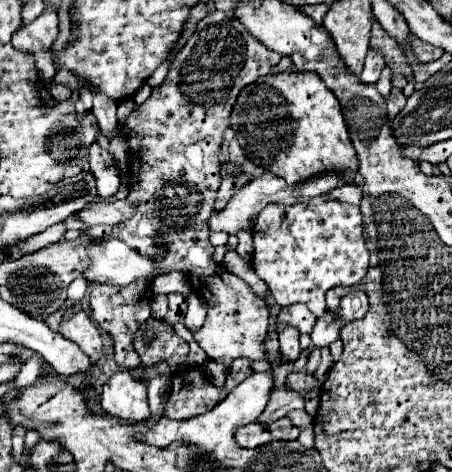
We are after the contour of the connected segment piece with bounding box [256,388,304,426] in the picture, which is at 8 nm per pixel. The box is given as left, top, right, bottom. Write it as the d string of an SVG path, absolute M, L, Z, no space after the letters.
M280 388L280 390L272 390L270 398L268 398L268 404L264 408L264 412L260 414L260 418L256 422L260 422L262 426L268 426L280 418L284 418L290 410L304 410L304 398L296 392L290 392L286 388Z

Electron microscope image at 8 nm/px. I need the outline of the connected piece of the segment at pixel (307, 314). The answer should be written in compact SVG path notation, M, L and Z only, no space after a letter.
M294 304L294 306L280 310L280 314L274 318L274 326L278 326L278 324L288 324L288 326L298 328L298 332L310 334L316 324L316 316L306 306Z

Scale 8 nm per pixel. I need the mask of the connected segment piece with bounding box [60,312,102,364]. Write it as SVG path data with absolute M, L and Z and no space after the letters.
M76 312L70 320L60 324L60 334L72 342L76 342L88 358L92 358L92 364L98 362L102 356L102 338L100 330L94 326L90 316L86 312Z

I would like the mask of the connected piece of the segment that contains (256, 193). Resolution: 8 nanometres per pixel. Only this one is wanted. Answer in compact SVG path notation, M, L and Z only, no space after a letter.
M264 174L254 178L252 182L246 182L234 196L232 200L226 204L226 208L222 212L212 214L212 218L208 220L210 230L222 230L226 234L236 234L238 230L248 230L254 226L256 214L260 214L260 210L270 204L270 202L278 202L278 204L298 204L298 202L308 202L314 196L326 194L328 190L334 190L336 186L346 184L344 174L316 174L316 178L308 178L308 182L298 182L296 186L288 186L282 178L276 178L276 174Z

